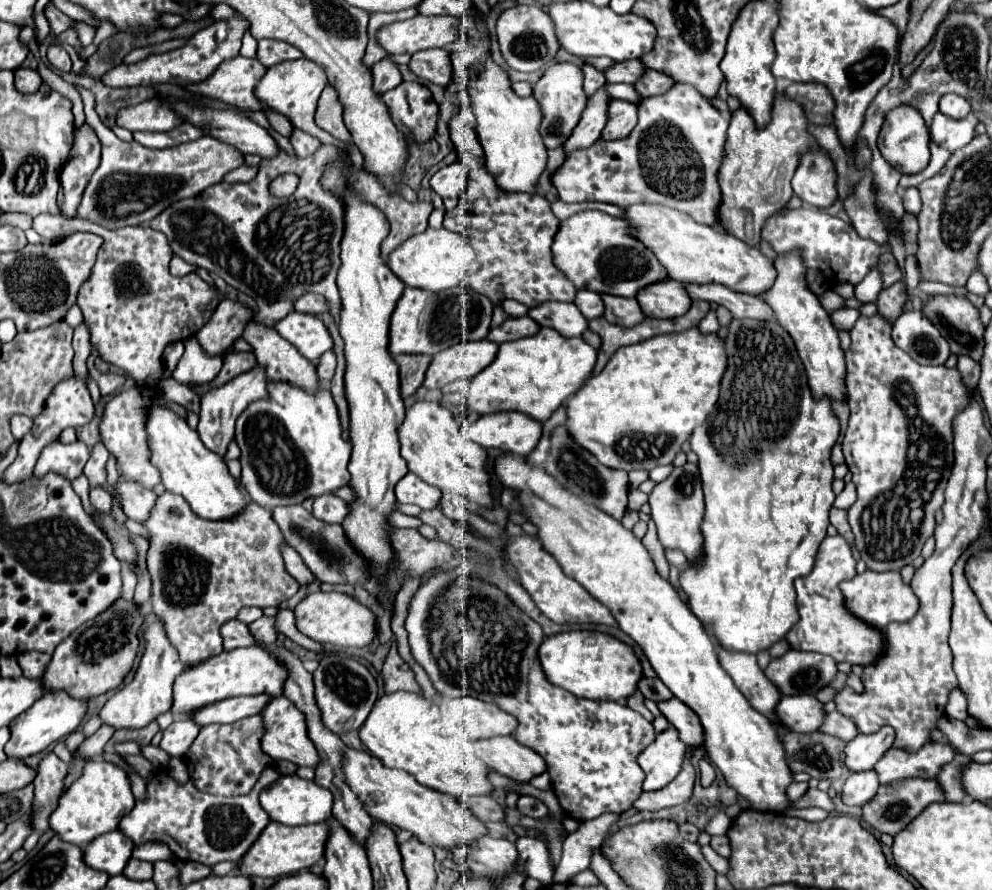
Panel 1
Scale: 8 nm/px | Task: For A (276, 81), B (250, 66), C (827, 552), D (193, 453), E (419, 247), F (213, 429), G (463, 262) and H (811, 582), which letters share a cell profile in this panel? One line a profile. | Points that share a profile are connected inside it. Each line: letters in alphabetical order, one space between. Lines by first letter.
A
B
C H
D
E G
F

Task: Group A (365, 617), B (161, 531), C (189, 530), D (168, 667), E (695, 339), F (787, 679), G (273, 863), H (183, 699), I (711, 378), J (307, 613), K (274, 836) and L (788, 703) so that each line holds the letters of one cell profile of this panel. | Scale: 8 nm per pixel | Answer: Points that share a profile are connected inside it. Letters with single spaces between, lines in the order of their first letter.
A J
B C
D
E I
F
G K
H
L

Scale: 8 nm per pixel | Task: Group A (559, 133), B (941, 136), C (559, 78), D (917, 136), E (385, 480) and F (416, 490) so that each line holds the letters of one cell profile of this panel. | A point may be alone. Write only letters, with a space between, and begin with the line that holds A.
A C
B
D
E
F

